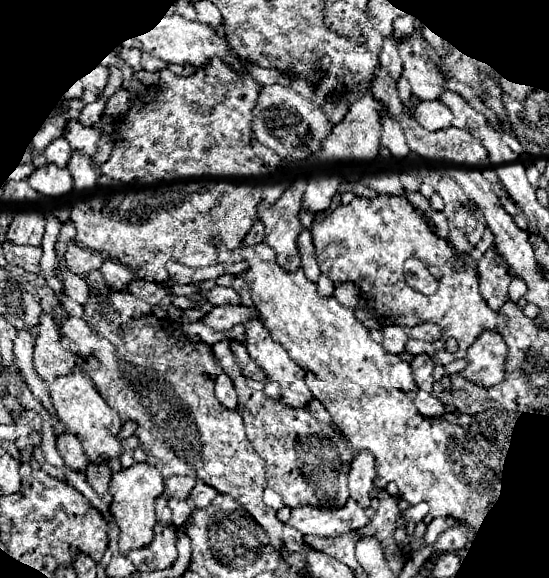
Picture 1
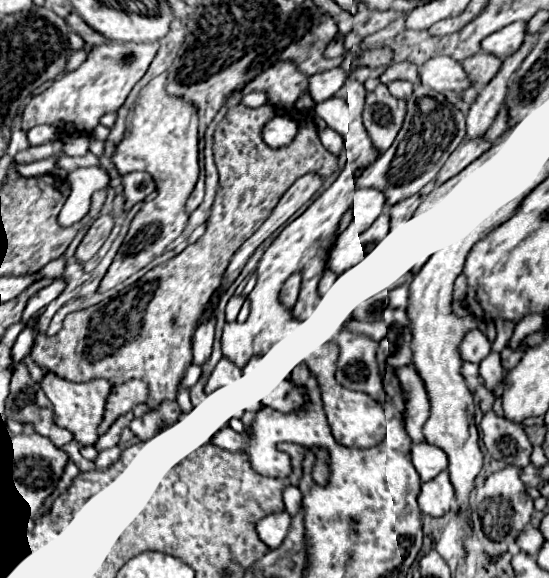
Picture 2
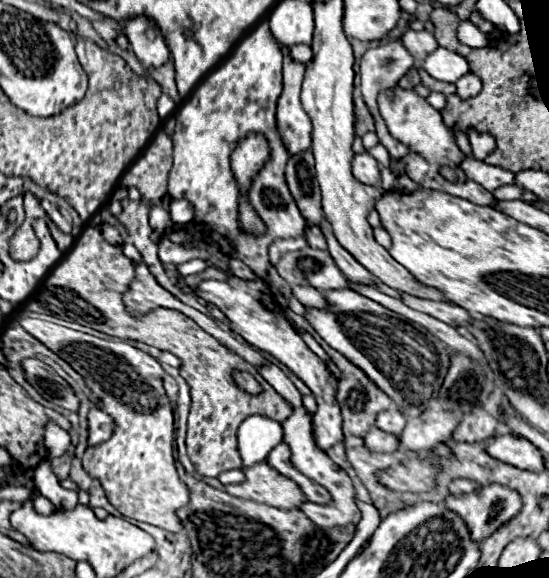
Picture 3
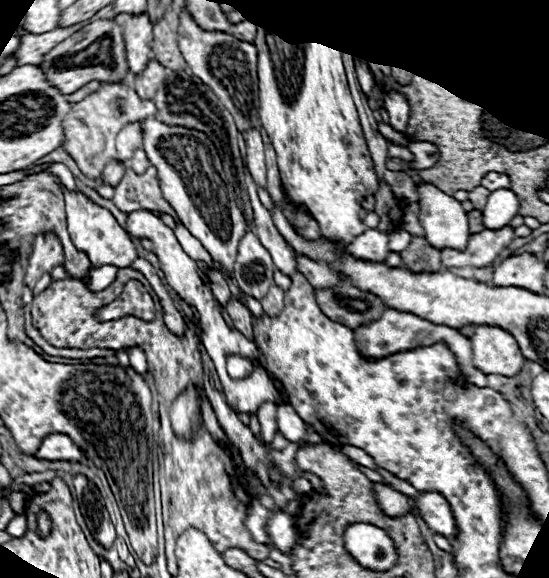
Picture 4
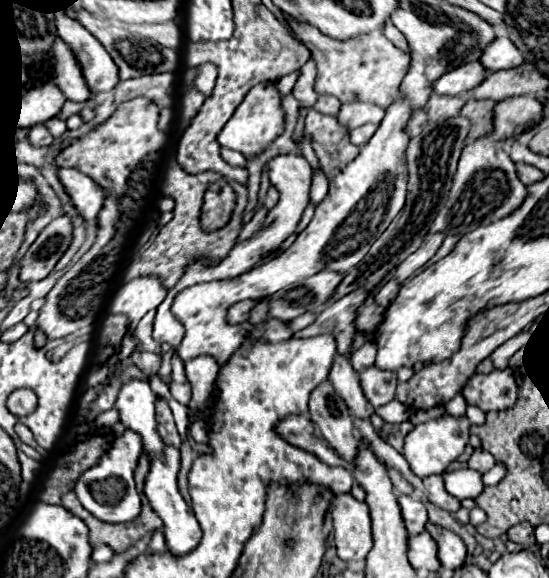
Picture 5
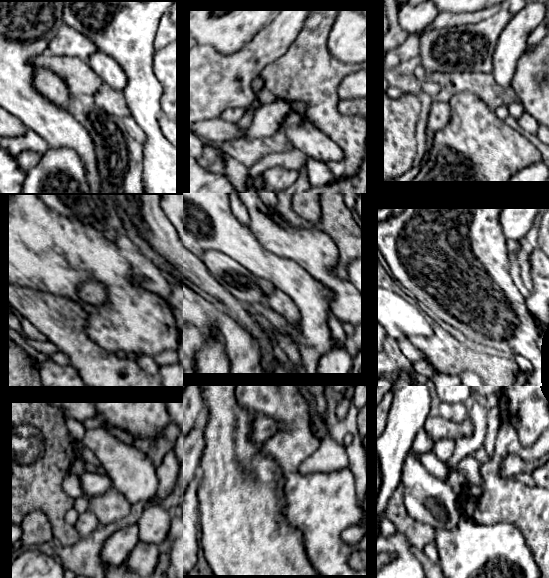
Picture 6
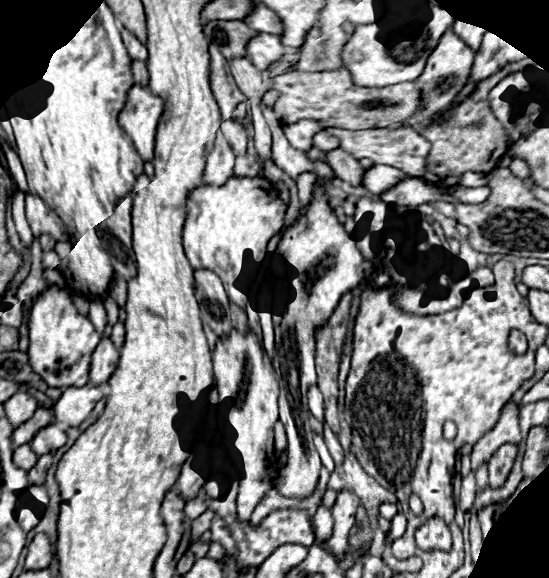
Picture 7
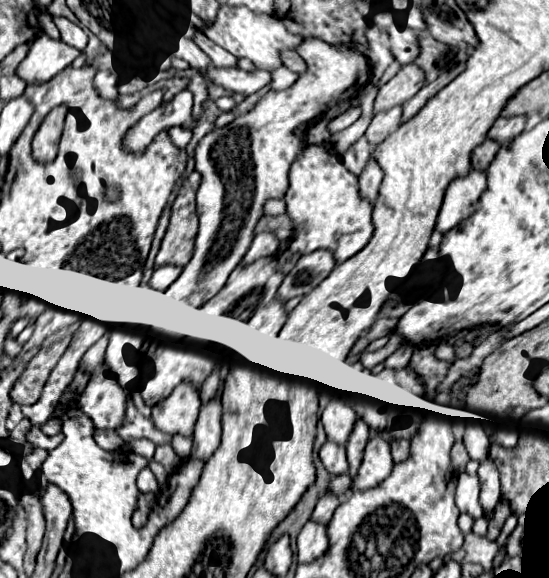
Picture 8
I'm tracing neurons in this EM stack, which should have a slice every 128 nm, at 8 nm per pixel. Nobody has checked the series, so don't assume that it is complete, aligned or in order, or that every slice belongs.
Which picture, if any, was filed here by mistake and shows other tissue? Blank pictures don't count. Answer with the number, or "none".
1

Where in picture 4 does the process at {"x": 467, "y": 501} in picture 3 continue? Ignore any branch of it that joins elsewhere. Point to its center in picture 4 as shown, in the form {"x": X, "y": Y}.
{"x": 94, "y": 51}

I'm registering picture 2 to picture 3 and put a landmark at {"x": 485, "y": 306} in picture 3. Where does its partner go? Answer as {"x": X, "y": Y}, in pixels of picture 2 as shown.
{"x": 531, "y": 197}

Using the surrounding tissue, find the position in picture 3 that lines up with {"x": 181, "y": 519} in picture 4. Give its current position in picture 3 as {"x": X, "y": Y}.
{"x": 67, "y": 293}

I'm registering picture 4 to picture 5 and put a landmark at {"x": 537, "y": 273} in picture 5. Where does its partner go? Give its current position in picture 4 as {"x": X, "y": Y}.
{"x": 329, "y": 87}

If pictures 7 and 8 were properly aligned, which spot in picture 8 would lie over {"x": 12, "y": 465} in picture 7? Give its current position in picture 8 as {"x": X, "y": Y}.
{"x": 360, "y": 506}

